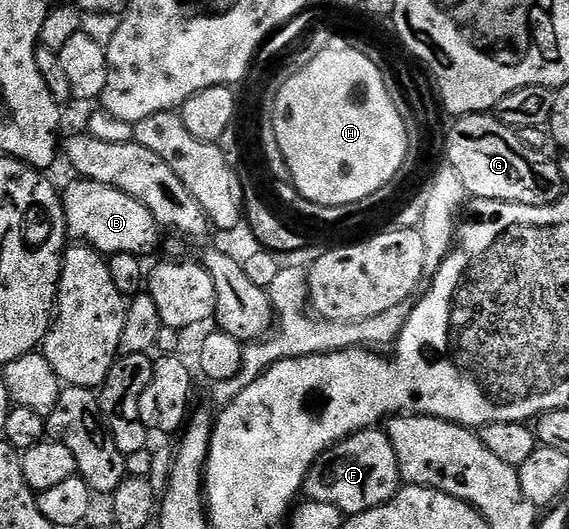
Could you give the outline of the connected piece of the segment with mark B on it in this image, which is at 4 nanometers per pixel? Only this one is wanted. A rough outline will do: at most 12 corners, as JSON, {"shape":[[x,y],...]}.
{"shape":[[89,178],[62,190],[67,237],[99,254],[147,256],[150,208]]}

